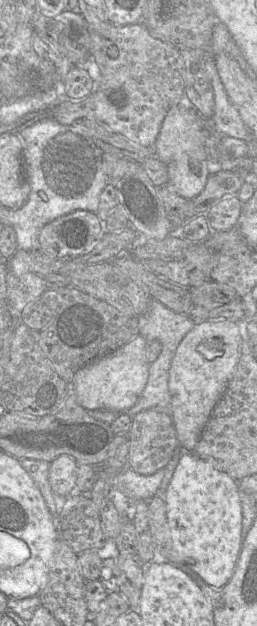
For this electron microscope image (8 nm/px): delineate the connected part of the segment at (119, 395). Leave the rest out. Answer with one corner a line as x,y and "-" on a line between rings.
138,334
121,348
82,367
71,385
79,404
86,410
109,409
117,413
127,412
138,400
148,380
151,364
146,356
148,343

